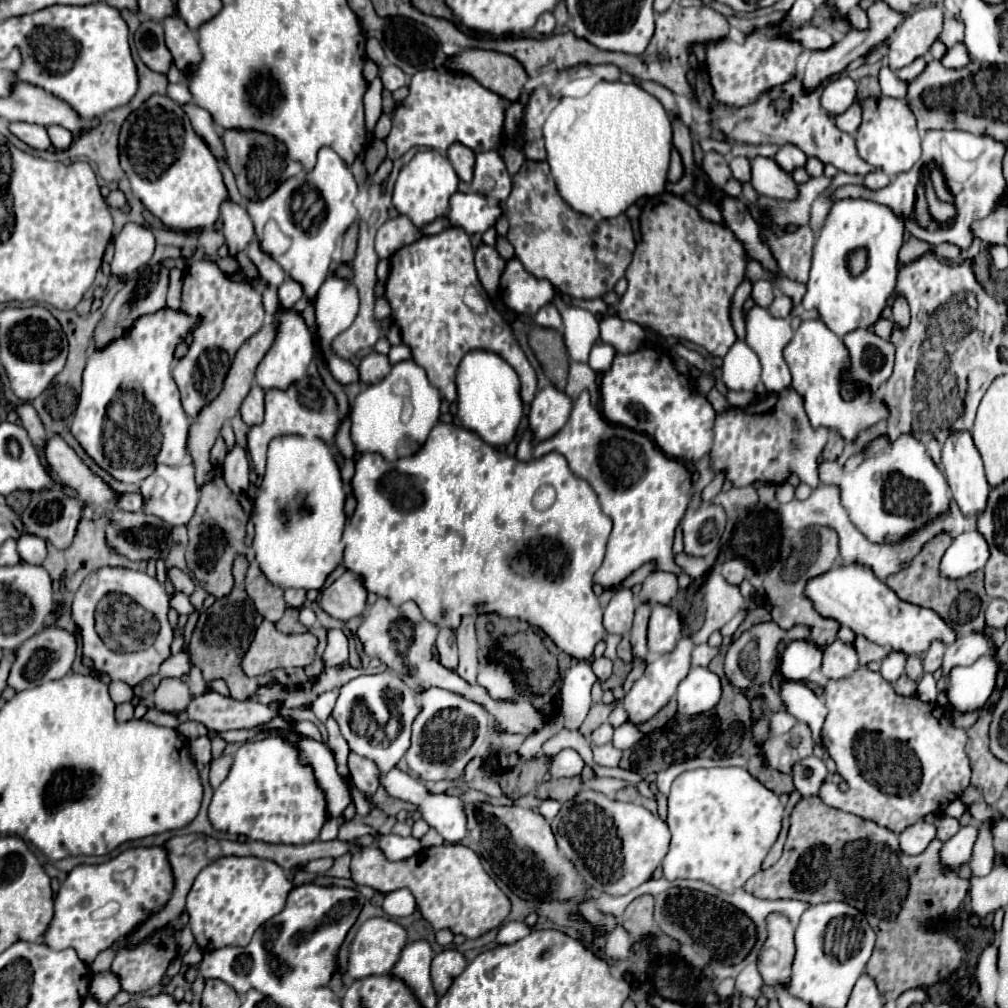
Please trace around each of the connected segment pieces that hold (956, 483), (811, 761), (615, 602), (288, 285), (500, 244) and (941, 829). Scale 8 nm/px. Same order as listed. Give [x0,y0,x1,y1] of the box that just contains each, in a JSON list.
[[943,431,989,517],[793,755,829,797],[603,589,635,635],[277,277,303,309],[495,237,515,261],[937,817,959,839]]

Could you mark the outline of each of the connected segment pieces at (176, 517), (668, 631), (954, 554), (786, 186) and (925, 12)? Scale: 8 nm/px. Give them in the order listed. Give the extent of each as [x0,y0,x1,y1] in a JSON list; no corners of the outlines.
[[139,463,199,525],[647,605,681,653],[941,531,989,579],[751,157,799,201],[889,5,943,71]]

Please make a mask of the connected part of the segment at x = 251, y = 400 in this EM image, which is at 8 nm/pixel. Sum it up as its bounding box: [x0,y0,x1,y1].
[241,385,265,427]

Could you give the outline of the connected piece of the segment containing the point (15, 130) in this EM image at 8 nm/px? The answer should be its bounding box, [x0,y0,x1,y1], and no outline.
[9,123,51,151]

